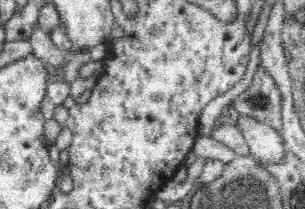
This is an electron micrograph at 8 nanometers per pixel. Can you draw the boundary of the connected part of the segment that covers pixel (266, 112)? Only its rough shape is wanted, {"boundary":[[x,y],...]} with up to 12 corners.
{"boundary":[[256,72],[234,100],[239,113],[281,135],[280,96],[272,79]]}

